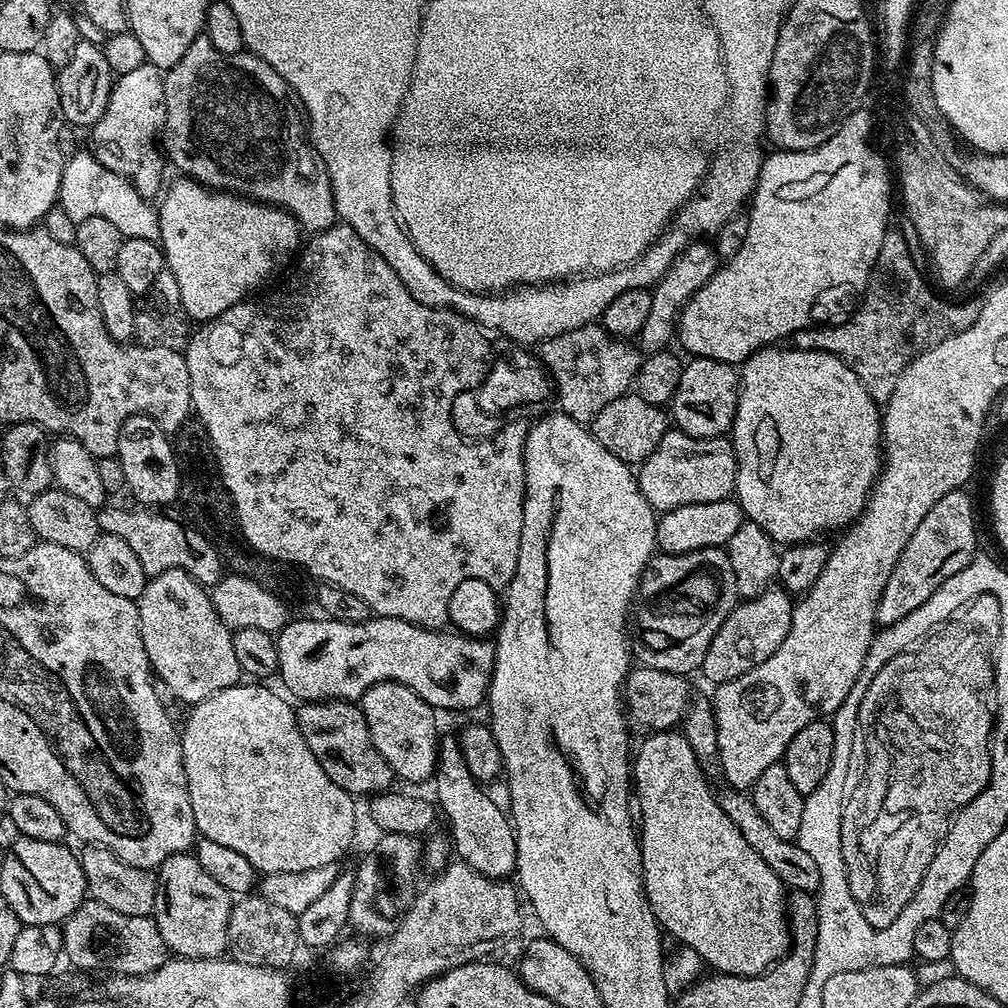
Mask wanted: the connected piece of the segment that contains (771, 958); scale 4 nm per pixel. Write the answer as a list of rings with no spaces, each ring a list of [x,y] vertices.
[[[669,730],[666,732],[654,732],[643,737],[640,749],[635,749],[634,763],[630,768],[630,776],[634,781],[634,800],[640,803],[640,812],[638,808],[638,839],[640,841],[640,857],[642,858],[642,870],[644,871],[644,893],[648,899],[648,904],[654,910],[656,920],[661,929],[668,932],[681,945],[693,948],[701,956],[703,963],[709,969],[725,976],[757,976],[759,972],[766,971],[771,964],[776,963],[790,947],[790,937],[788,934],[788,906],[786,903],[786,889],[783,882],[754,854],[750,847],[750,842],[742,838],[738,826],[726,818],[726,810],[722,810],[717,793],[707,777],[704,776],[699,768],[698,760],[694,756],[694,750],[691,749],[690,742],[684,737],[683,731]]]

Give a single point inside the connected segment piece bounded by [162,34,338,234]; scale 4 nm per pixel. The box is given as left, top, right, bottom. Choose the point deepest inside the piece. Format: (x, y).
(233, 123)

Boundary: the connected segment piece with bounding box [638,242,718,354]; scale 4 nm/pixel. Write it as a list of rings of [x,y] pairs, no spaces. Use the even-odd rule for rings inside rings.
[[[693,242],[674,258],[670,270],[651,289],[650,314],[646,317],[646,326],[642,326],[638,337],[638,347],[641,353],[663,352],[673,343],[674,337],[678,332],[678,321],[680,311],[683,310],[685,302],[692,299],[693,294],[702,290],[706,282],[716,272],[718,267],[718,257],[715,247],[711,243],[700,244],[704,242]]]

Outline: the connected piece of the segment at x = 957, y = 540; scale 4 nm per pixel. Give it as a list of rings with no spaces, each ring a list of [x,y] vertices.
[[[957,490],[934,502],[930,514],[926,514],[918,530],[910,534],[910,542],[906,542],[906,550],[902,550],[898,562],[894,562],[894,570],[890,570],[886,590],[882,590],[882,598],[878,602],[876,623],[880,628],[898,622],[910,614],[910,610],[922,606],[922,602],[926,602],[926,598],[930,598],[930,594],[934,594],[934,590],[946,582],[946,578],[958,574],[958,570],[966,567],[977,555],[976,512],[966,493]]]

